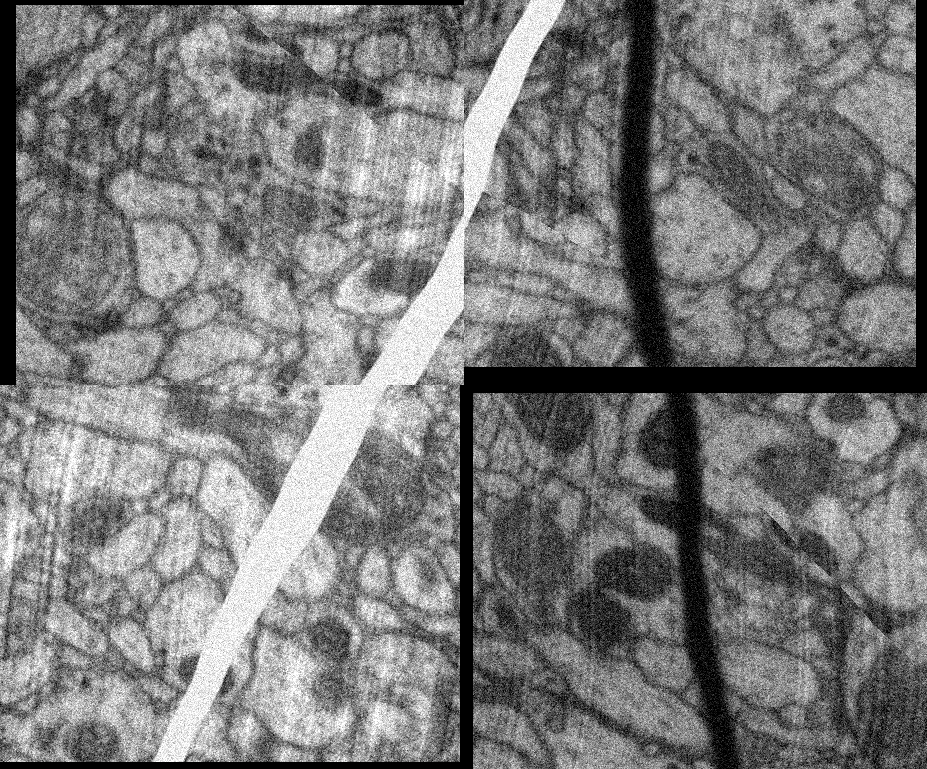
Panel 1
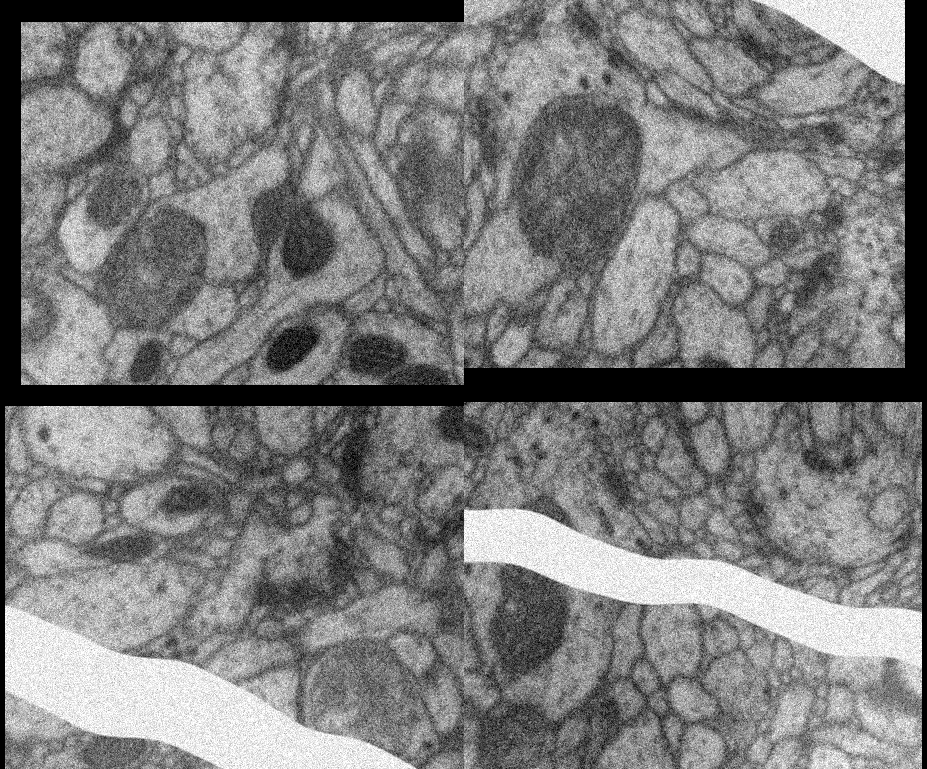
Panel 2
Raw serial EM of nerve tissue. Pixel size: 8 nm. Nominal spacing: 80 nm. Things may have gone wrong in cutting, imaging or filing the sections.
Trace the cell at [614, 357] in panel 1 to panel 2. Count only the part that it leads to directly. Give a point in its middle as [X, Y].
[355, 94]

